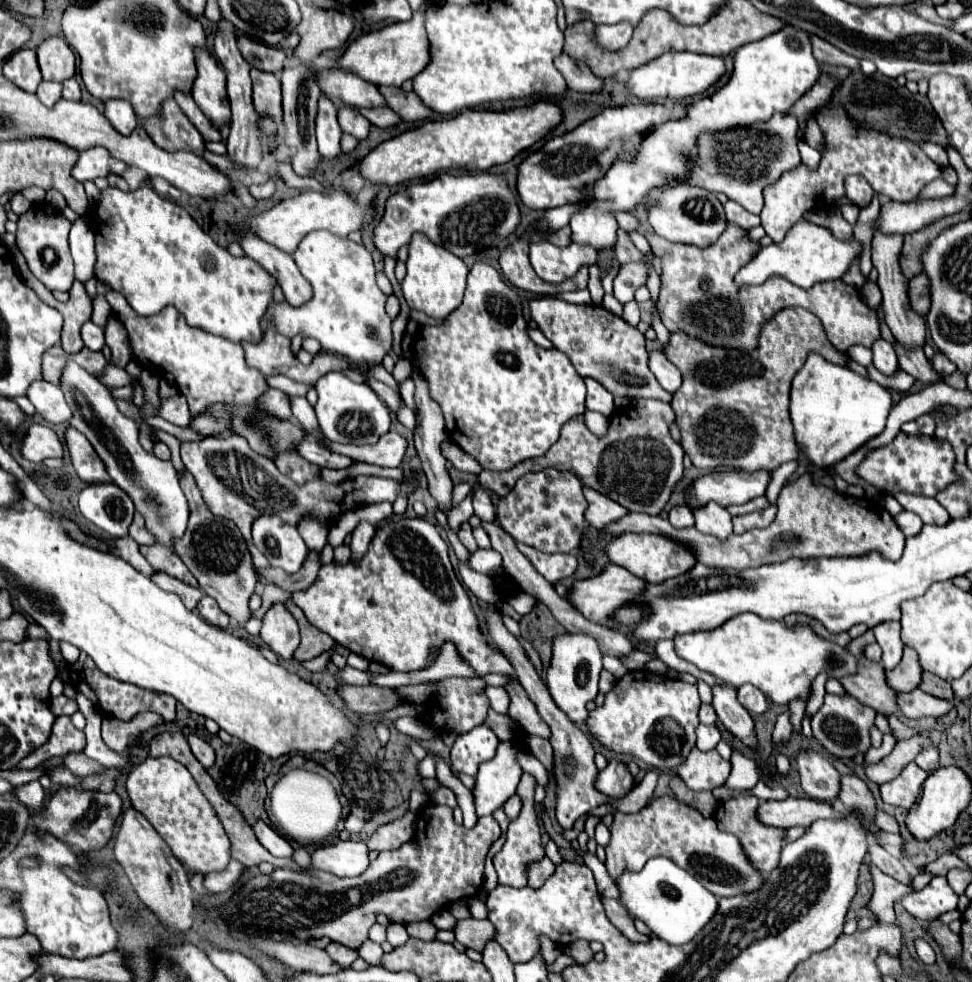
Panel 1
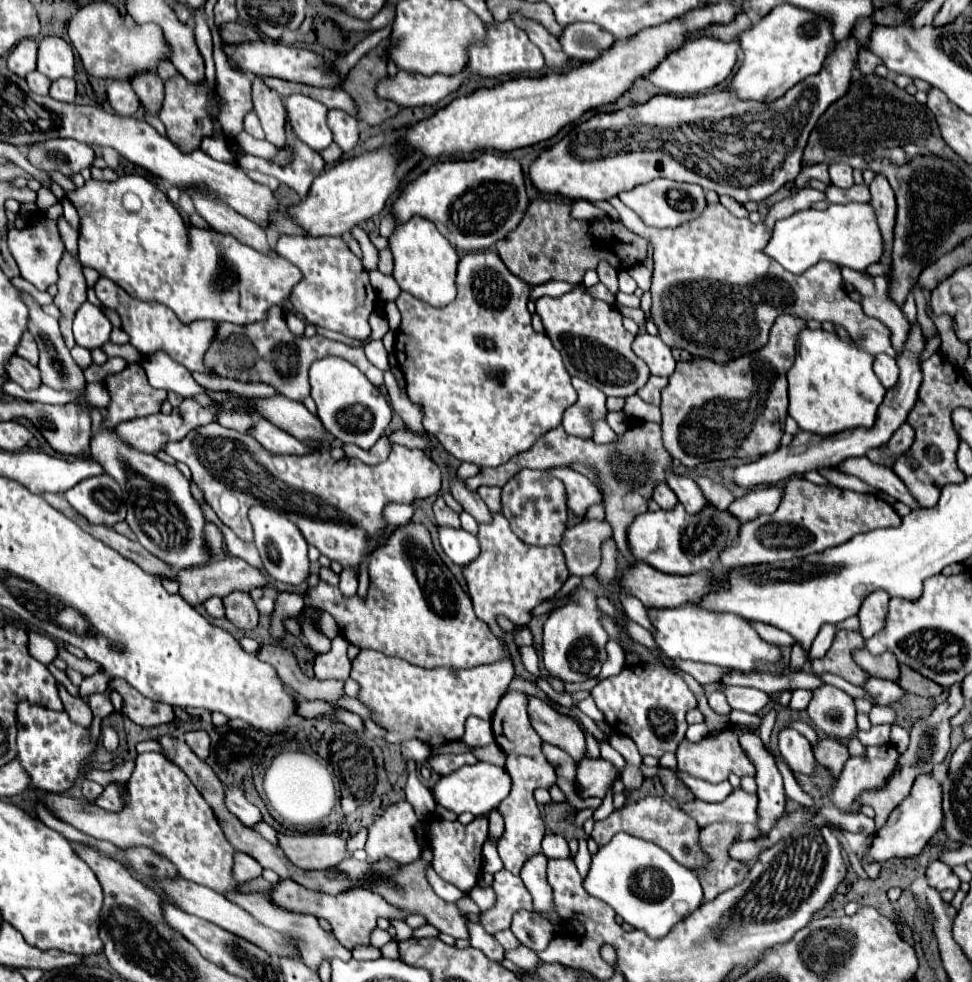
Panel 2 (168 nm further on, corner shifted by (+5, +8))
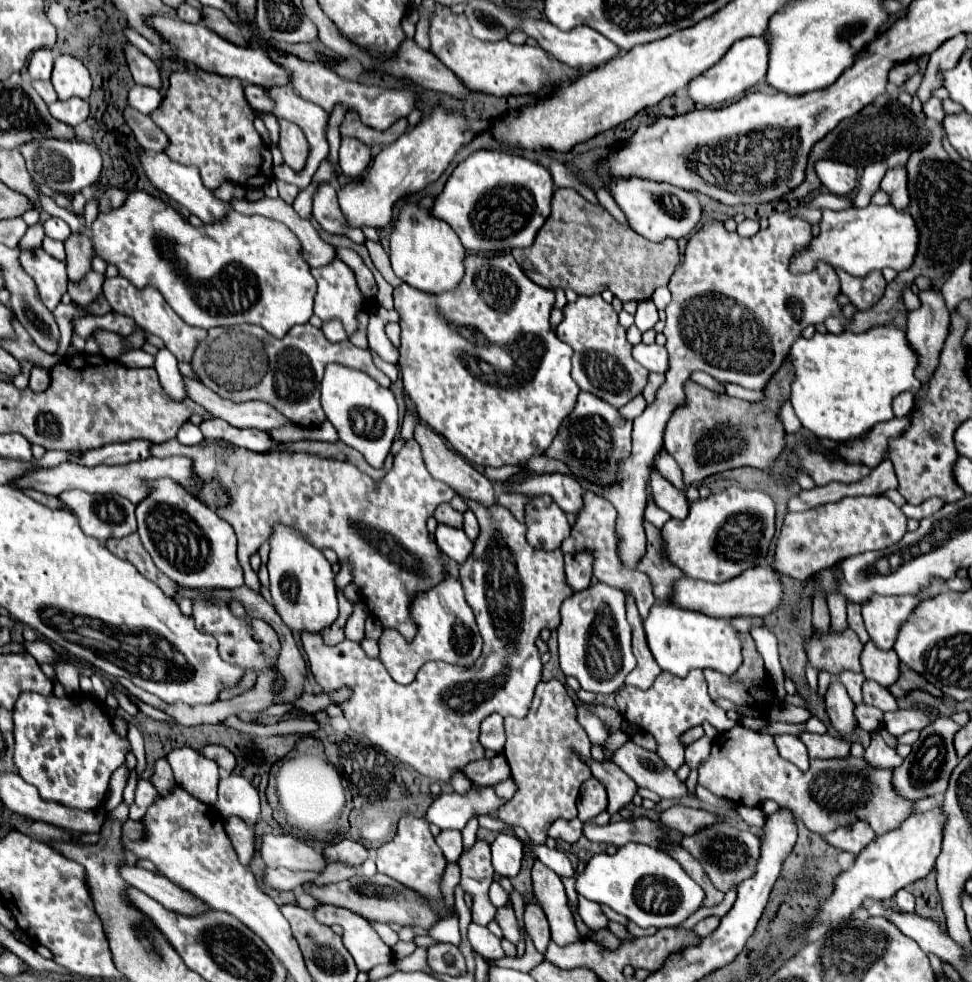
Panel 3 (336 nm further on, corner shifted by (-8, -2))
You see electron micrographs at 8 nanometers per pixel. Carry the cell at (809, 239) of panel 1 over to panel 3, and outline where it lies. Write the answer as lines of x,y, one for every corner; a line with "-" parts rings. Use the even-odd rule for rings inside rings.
868,205
864,209
844,209
844,211
822,211
820,235
812,237
806,249
794,253
790,259
792,273
808,273
818,265
818,261
826,261
834,269
844,269
846,273
864,277
866,273
878,269
908,269
914,261
918,249
918,229
908,211
896,211
892,205

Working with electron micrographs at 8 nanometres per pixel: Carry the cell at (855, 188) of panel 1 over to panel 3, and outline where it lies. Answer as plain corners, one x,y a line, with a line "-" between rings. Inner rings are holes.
818,161
816,173
822,186
830,189
834,195
850,195
856,189
856,169
838,161

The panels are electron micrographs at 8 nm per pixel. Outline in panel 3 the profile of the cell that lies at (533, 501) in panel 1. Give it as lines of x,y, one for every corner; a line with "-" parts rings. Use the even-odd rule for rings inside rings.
550,495
528,497
526,527
526,537
530,545
542,551
560,549
562,541
570,535
570,523
566,519
566,513
558,509
556,501

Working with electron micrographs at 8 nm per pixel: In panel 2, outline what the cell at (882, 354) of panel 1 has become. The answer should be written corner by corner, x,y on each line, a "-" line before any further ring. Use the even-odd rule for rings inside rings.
877,355
877,359
875,359
875,371
877,371
877,377
881,379
885,389
891,389
897,383
899,371
897,371
895,359
889,359
887,355

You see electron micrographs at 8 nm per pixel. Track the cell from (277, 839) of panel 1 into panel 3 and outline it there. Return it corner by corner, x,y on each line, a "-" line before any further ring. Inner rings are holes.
222,775
218,785
218,801
214,803
222,817
236,815
246,823
256,825
260,815
258,791
242,775

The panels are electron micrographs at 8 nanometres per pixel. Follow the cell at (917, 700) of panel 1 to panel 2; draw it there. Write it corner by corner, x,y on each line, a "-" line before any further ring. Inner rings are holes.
869,677
865,681
863,689
873,697
875,705
891,705
893,701
897,701
905,695
905,691
895,681
877,679
877,677

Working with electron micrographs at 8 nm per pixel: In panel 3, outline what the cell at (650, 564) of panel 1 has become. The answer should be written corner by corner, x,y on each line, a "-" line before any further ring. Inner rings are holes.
728,487
708,499
694,501
684,521
670,519
662,527
664,555
672,565
678,565
686,577
724,583
764,563
774,537
774,513
774,501
766,493

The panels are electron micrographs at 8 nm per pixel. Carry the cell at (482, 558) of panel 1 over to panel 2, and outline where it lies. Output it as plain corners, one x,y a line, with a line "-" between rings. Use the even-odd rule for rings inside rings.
437,525
437,533
439,533
439,543
445,555
453,563
465,565
465,563
471,563
479,555
479,543
475,535
469,535
463,529
439,527
439,525

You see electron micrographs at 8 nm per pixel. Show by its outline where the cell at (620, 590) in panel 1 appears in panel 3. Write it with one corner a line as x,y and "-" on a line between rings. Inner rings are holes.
756,565
754,569
748,569
746,573
740,573
740,577
734,577
726,583
706,583
682,577
674,583
670,599
670,603
674,603
676,607
722,619
734,619
740,615
766,617
780,605
780,601
782,601
782,581
770,565
764,567

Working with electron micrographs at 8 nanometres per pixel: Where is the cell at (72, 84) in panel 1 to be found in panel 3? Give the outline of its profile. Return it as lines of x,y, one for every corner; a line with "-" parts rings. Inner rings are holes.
72,97
66,101
56,101
50,105
50,113
58,119
64,121
72,127
76,127
78,123
82,123
88,117
88,103
80,97

